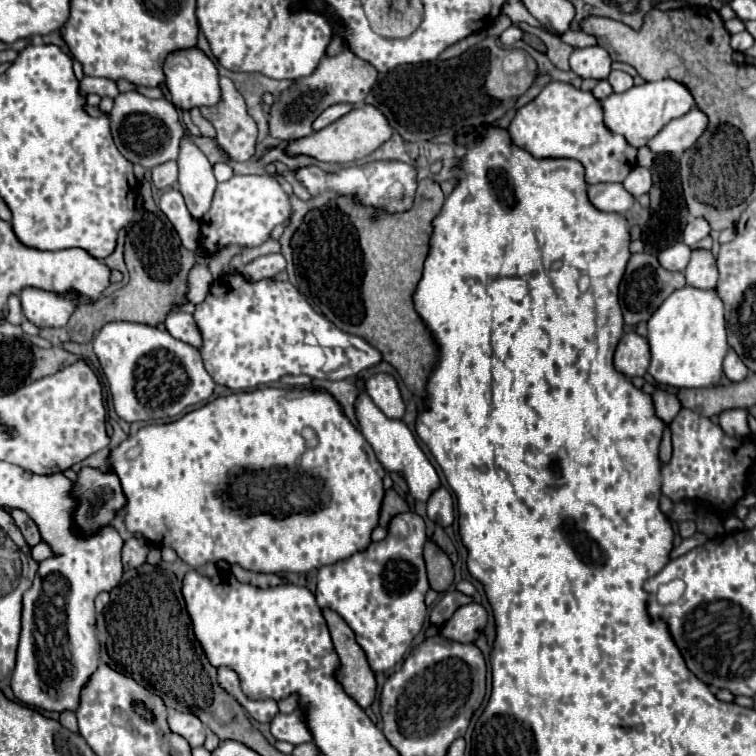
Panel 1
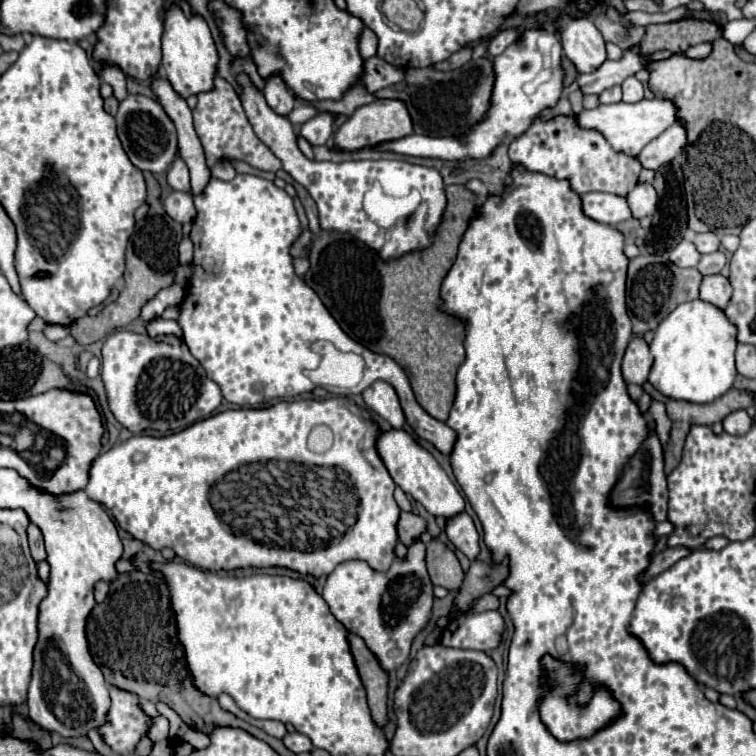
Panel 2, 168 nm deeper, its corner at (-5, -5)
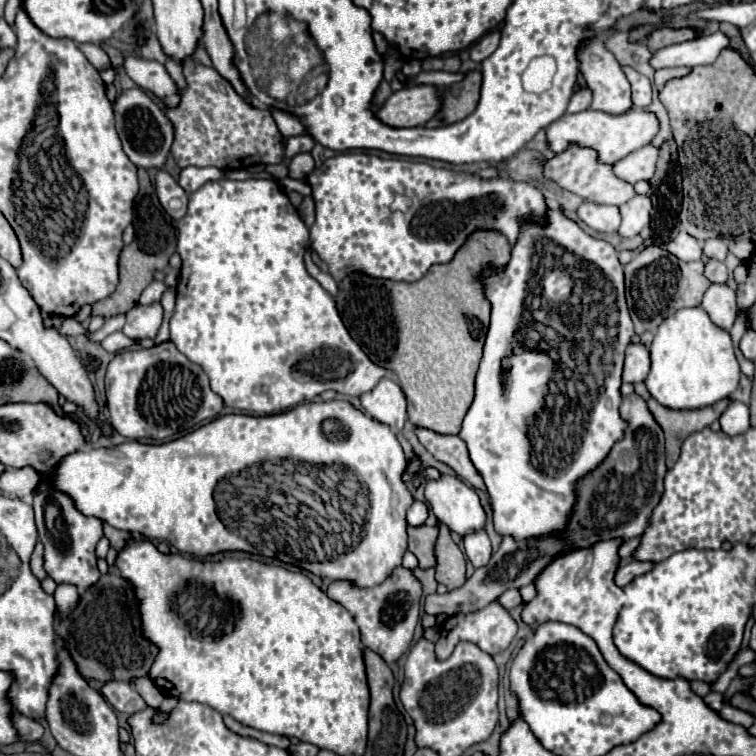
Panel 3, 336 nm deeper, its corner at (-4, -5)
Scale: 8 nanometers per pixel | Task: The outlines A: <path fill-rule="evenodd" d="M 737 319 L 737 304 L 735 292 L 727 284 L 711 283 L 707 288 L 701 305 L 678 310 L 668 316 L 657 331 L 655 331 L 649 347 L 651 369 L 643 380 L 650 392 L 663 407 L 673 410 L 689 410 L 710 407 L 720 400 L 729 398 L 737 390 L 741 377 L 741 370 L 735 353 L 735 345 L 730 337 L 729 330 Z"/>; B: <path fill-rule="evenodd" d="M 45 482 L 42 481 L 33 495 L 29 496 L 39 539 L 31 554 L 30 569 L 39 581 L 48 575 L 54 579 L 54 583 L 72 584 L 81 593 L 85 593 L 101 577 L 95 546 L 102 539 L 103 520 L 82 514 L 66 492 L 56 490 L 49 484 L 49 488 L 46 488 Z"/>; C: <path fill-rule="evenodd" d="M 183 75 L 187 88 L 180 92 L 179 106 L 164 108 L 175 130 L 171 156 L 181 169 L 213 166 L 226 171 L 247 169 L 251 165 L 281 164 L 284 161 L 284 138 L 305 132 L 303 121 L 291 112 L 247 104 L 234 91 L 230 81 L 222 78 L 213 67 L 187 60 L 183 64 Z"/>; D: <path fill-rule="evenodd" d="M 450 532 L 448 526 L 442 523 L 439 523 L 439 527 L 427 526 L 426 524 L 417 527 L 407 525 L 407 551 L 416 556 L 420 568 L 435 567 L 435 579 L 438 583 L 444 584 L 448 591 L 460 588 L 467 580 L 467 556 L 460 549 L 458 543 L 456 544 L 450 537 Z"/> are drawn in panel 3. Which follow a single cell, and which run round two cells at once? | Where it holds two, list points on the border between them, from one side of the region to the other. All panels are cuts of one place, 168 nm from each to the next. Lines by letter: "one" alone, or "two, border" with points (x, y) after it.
A: two, border (701, 305), (707, 315), (717, 325), (728, 331)
B: two, border (38, 541), (43, 547), (42, 563), (47, 574)
C: two, border (269, 109), (269, 114), (275, 121), (277, 130), (283, 138)
D: two, border (439, 527), (433, 545), (435, 566)

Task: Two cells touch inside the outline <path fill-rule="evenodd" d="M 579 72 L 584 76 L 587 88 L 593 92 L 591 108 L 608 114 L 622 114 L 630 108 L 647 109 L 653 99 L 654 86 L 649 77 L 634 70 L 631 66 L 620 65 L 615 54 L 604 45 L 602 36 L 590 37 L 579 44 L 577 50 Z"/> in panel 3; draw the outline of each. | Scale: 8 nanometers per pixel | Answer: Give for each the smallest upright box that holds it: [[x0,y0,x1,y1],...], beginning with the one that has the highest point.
[[577,35,633,115],[621,65,654,109]]

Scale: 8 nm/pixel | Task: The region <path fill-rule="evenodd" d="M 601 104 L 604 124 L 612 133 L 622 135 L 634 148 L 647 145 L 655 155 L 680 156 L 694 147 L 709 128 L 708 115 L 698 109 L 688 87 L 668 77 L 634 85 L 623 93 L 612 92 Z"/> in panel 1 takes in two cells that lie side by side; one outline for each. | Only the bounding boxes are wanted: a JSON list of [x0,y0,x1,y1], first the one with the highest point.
[[601,77,696,148],[647,106,709,156]]

